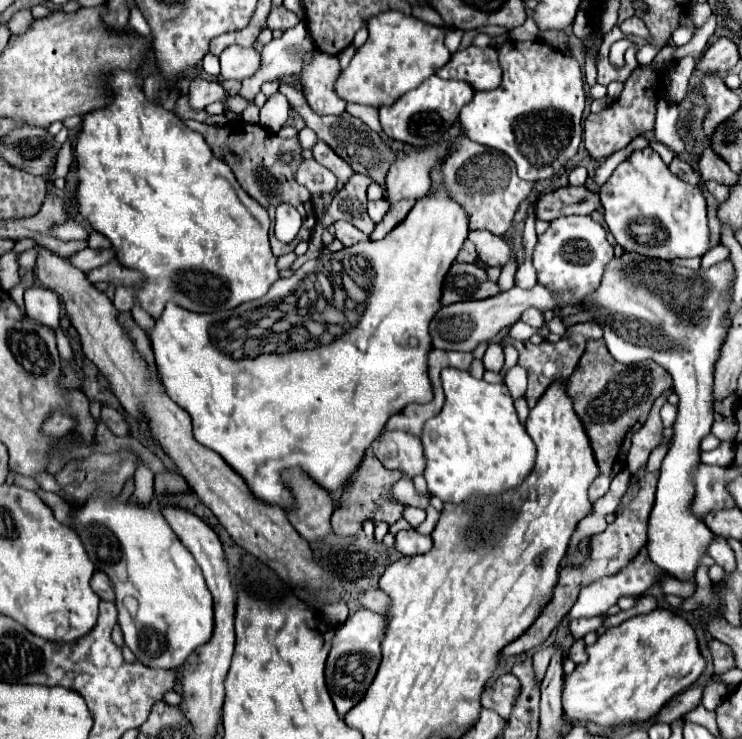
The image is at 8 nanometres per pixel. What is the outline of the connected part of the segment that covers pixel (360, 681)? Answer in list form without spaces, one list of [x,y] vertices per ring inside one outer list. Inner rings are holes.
[[[360,608],[358,612],[354,612],[338,630],[336,636],[332,640],[332,650],[328,654],[326,660],[326,686],[330,690],[330,696],[334,700],[334,706],[338,710],[338,716],[346,716],[346,712],[356,706],[366,690],[370,688],[376,670],[380,666],[382,660],[382,636],[386,632],[386,622],[382,614],[376,614],[372,610]]]

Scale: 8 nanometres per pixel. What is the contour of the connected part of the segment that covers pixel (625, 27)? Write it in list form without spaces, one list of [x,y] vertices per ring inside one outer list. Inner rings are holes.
[[[632,16],[632,18],[628,18],[630,22],[622,22],[620,24],[620,30],[624,32],[624,34],[642,34],[642,20],[638,18],[638,16]]]

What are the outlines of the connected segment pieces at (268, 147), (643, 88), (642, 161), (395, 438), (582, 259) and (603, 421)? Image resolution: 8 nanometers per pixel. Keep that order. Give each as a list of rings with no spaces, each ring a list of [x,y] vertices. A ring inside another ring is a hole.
[[[238,120],[238,122],[228,122],[228,124],[226,124],[224,128],[220,128],[220,130],[210,128],[210,126],[204,126],[204,124],[196,124],[194,130],[200,132],[200,134],[208,140],[208,146],[216,152],[216,156],[218,156],[220,160],[224,160],[224,162],[232,168],[238,184],[240,184],[256,202],[260,202],[260,204],[268,210],[270,216],[274,216],[274,210],[276,210],[276,206],[278,206],[280,202],[288,202],[288,204],[292,204],[292,206],[300,212],[300,216],[302,216],[304,222],[302,222],[302,228],[300,228],[298,238],[294,238],[290,244],[278,242],[274,236],[273,229],[270,229],[269,240],[273,254],[276,254],[276,256],[288,254],[288,252],[292,252],[292,250],[296,248],[296,244],[298,244],[300,240],[310,240],[312,228],[314,228],[314,224],[316,224],[316,212],[314,212],[314,206],[312,206],[312,202],[310,202],[310,192],[294,180],[296,166],[298,166],[298,162],[300,162],[300,158],[302,158],[302,156],[300,156],[300,150],[302,150],[302,148],[300,148],[300,144],[298,144],[296,138],[284,140],[284,138],[280,138],[280,136],[274,136],[272,132],[268,132],[268,130],[266,130],[264,126],[260,126],[260,124],[246,124],[246,122],[242,122],[242,120]],[[226,146],[234,148],[234,154],[230,154],[230,152],[226,150]],[[282,154],[292,154],[292,160],[290,160],[288,164],[282,162],[282,158],[280,158]]]
[[[638,68],[624,82],[624,90],[616,102],[612,102],[600,114],[590,114],[584,122],[584,146],[594,158],[608,158],[612,152],[628,146],[636,136],[646,134],[654,128],[656,100],[662,94],[662,80],[652,70]]]
[[[652,148],[634,150],[624,162],[618,164],[610,180],[600,188],[600,202],[606,208],[604,220],[614,240],[628,252],[640,252],[650,258],[674,260],[674,258],[694,258],[704,256],[710,250],[710,226],[706,214],[706,200],[698,186],[680,180],[662,162],[658,152]],[[638,218],[658,220],[666,238],[658,246],[638,244],[630,234],[630,224]]]
[[[388,430],[380,434],[372,444],[374,456],[390,470],[402,470],[406,476],[424,472],[424,452],[418,436],[410,436],[404,430]]]
[[[560,216],[552,220],[544,236],[538,238],[532,262],[542,286],[548,286],[562,302],[580,302],[588,292],[596,290],[604,264],[608,264],[612,256],[614,250],[606,240],[602,224],[594,222],[590,216]]]
[[[588,340],[584,356],[580,358],[574,374],[568,378],[568,394],[574,402],[576,414],[580,416],[590,436],[594,456],[600,466],[600,476],[588,490],[592,502],[600,500],[608,492],[612,478],[626,468],[624,466],[626,460],[624,446],[628,444],[626,436],[634,430],[636,422],[638,428],[644,426],[654,400],[670,388],[672,376],[662,366],[654,362],[642,362],[632,366],[620,364],[610,356],[604,340]]]

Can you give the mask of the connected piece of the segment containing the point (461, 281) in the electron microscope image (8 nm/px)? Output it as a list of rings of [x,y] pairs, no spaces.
[[[452,264],[442,284],[442,304],[454,304],[460,300],[482,300],[496,296],[500,288],[486,280],[486,272],[476,264]]]

